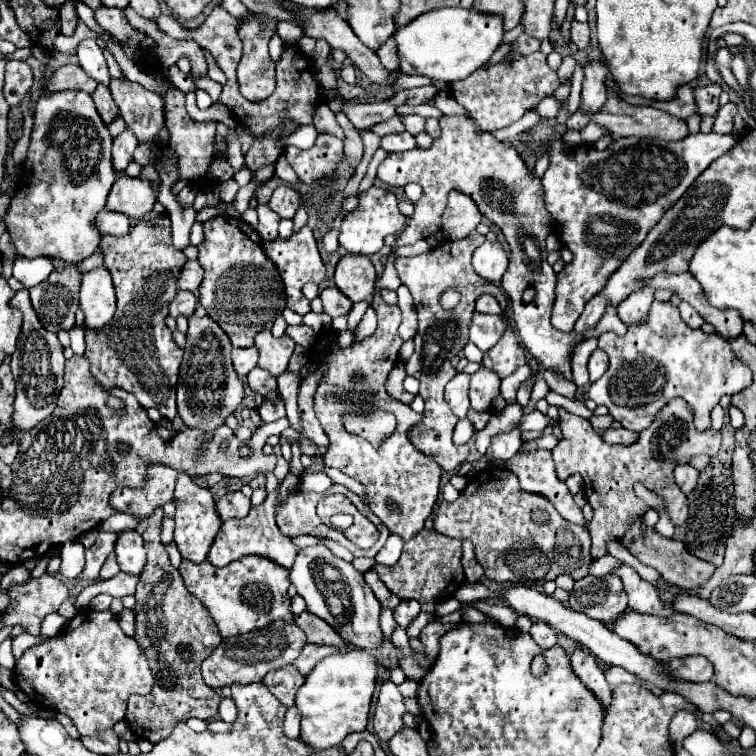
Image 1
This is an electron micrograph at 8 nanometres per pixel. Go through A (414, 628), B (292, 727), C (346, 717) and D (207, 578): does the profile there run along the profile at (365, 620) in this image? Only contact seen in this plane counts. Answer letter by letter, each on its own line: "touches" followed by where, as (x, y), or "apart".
A: apart
B: apart
C: touches (362, 648)
D: touches (288, 576)

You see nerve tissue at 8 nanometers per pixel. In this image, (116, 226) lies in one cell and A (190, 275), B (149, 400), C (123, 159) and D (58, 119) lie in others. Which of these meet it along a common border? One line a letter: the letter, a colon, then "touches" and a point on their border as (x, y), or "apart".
A: apart
B: touches (119, 236)
C: apart
D: touches (94, 222)

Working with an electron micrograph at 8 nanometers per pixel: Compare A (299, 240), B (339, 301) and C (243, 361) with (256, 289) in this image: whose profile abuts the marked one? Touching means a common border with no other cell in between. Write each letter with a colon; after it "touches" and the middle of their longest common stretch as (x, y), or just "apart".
A: touches (276, 271)
B: apart
C: touches (243, 347)

